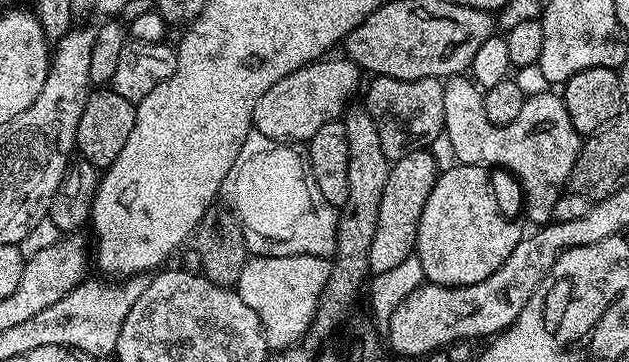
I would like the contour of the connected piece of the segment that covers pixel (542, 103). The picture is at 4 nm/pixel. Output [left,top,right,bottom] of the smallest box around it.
[442,75,582,225]

